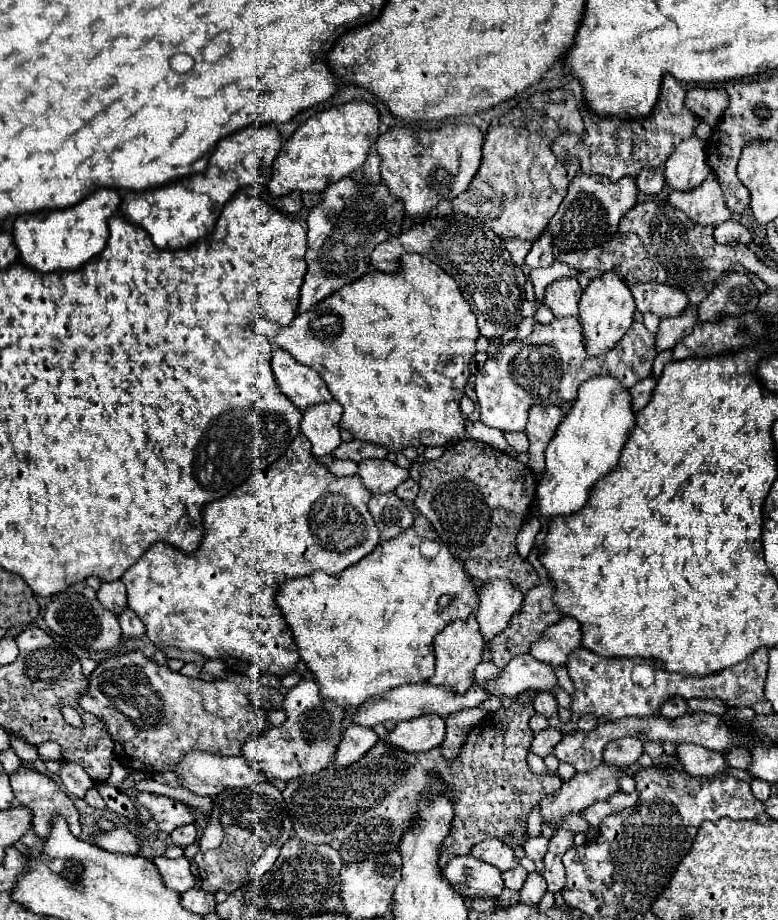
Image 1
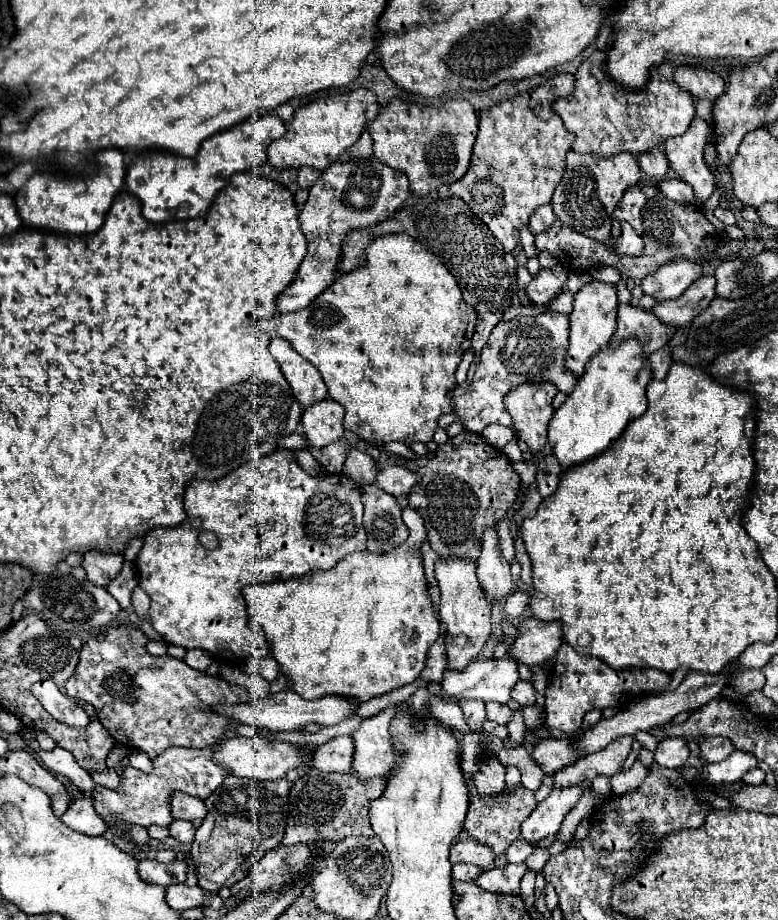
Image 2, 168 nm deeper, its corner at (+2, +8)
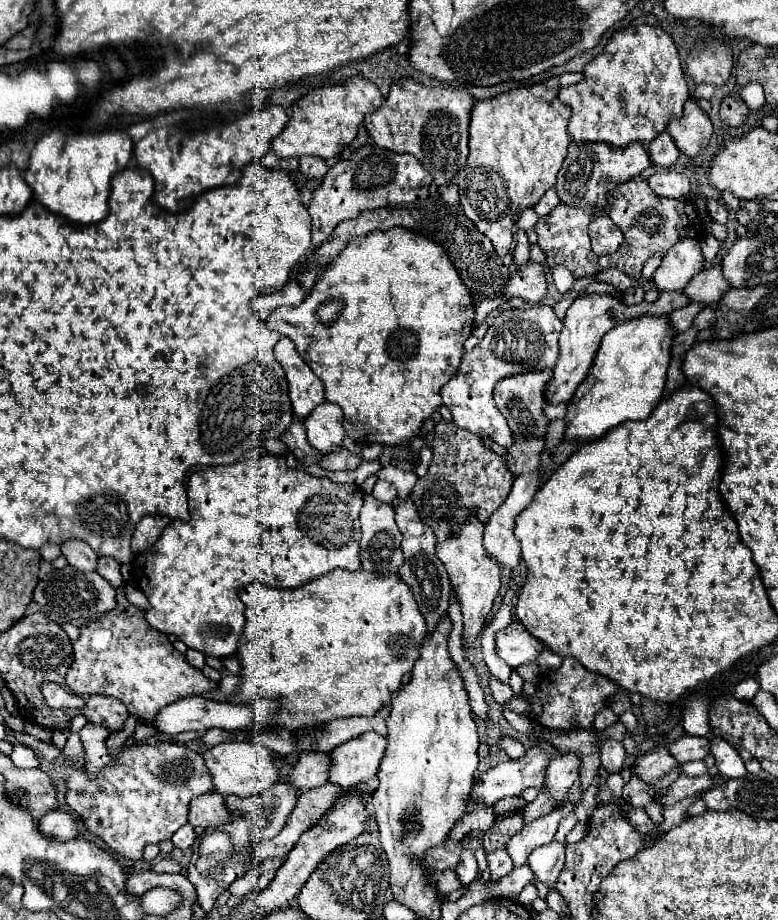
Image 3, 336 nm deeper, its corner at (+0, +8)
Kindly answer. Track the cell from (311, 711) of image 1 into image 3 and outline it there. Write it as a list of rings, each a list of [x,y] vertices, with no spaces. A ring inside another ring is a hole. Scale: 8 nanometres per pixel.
[[[226,741],[226,743],[220,743],[212,749],[208,749],[202,757],[206,761],[210,775],[212,775],[212,783],[214,783],[216,793],[220,793],[222,797],[236,795],[240,799],[246,799],[246,797],[262,793],[264,789],[272,787],[278,781],[278,767],[274,765],[272,755],[274,753],[268,751],[266,747],[258,747],[252,743]]]

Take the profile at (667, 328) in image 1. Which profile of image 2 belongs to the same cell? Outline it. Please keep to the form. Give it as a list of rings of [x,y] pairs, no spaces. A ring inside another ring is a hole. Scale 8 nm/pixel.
[[[702,275],[680,297],[656,303],[652,313],[664,325],[674,327],[674,329],[682,329],[682,327],[690,325],[690,321],[710,305],[710,301],[716,297],[714,287],[716,287],[714,277],[704,277]]]

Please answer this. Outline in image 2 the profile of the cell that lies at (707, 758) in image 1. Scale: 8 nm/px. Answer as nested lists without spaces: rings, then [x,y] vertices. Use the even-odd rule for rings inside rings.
[[[666,737],[654,751],[654,763],[670,769],[680,769],[688,757],[690,749],[682,737]]]

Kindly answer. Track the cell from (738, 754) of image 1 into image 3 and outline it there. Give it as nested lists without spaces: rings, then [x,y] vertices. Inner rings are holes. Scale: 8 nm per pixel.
[[[682,735],[678,741],[668,745],[668,753],[680,765],[690,763],[690,761],[702,761],[710,753],[710,741],[704,741],[704,737]]]

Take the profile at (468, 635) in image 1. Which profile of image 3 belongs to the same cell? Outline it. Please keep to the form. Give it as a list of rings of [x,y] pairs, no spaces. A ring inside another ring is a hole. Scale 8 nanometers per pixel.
[[[470,513],[470,517],[466,519],[464,527],[458,533],[454,533],[450,539],[442,543],[436,543],[436,555],[446,565],[446,571],[450,575],[450,581],[458,593],[458,601],[462,607],[464,643],[472,643],[480,635],[486,623],[486,615],[490,613],[492,603],[500,589],[500,565],[486,553],[482,543],[482,533],[484,533],[484,523],[478,521],[476,513]]]

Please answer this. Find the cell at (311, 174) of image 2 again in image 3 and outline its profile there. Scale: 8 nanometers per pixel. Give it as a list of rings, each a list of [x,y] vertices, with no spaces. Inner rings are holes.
[[[302,157],[300,159],[300,173],[314,179],[314,177],[324,177],[328,171],[324,159],[320,157]]]

